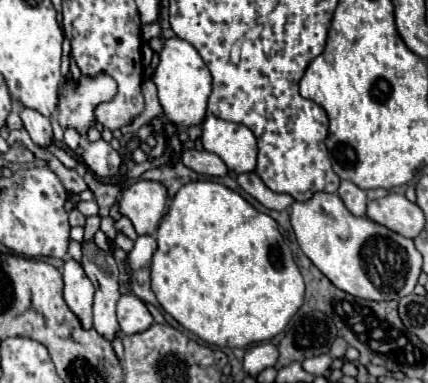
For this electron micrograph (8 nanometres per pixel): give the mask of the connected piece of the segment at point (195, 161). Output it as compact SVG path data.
M185 148L181 152L181 162L199 174L207 174L207 176L225 176L227 174L223 160L217 154L211 154L205 150L199 152L199 150L187 150Z

